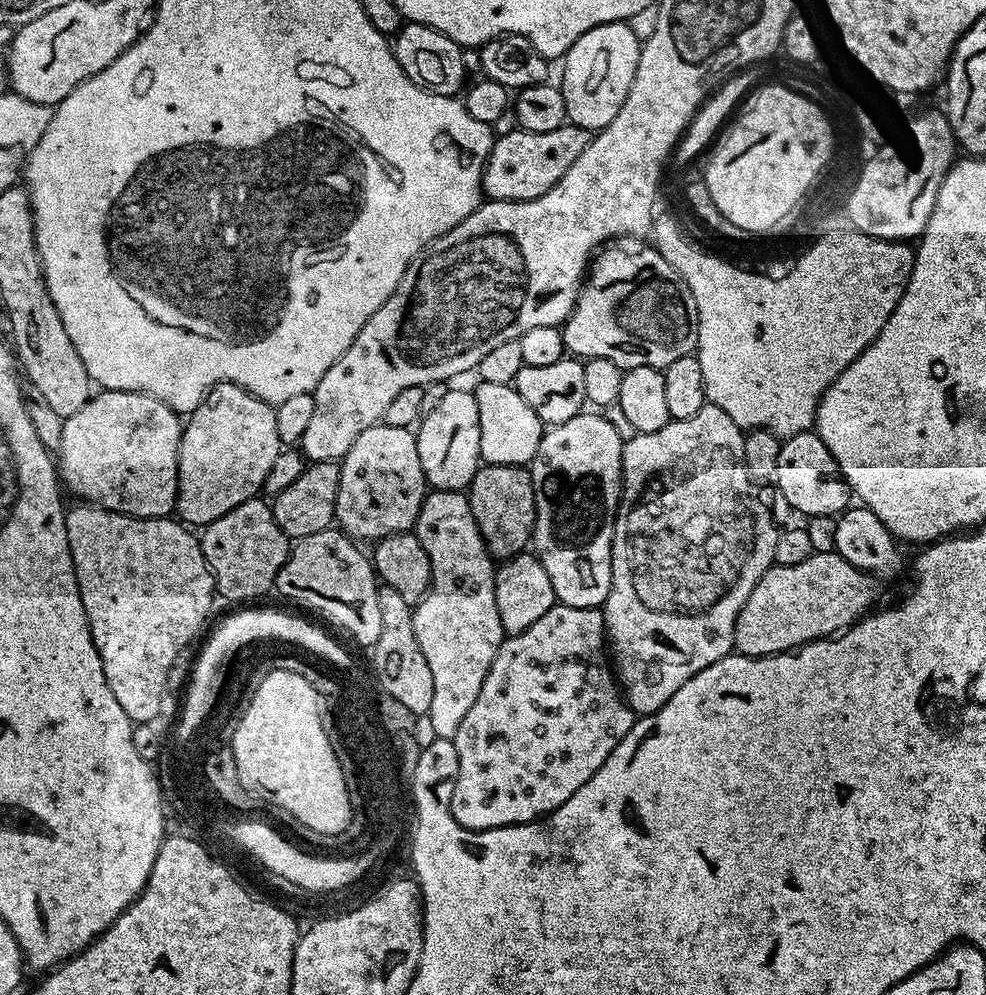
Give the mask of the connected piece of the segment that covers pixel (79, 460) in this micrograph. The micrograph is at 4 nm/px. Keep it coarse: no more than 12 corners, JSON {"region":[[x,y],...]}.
{"region":[[100,390],[63,417],[58,476],[145,520],[176,507],[181,417]]}

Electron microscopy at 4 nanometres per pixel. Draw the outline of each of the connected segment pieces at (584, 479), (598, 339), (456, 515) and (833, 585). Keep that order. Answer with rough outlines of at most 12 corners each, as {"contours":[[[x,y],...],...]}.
{"contours":[[[585,410],[545,431],[531,543],[557,601],[600,608],[624,441]],[[652,246],[595,253],[562,325],[576,358],[663,370],[696,307]],[[429,491],[414,534],[432,578],[412,608],[455,741],[506,639],[496,568],[463,491]],[[839,552],[776,564],[734,626],[741,656],[790,652],[869,615],[877,577]]]}

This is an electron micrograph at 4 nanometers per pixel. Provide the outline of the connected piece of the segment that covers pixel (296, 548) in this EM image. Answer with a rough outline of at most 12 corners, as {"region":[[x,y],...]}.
{"region":[[335,527],[299,537],[275,591],[360,644],[382,634],[378,577]]}

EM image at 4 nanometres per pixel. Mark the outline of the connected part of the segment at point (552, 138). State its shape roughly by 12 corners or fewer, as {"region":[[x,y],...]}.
{"region":[[518,126],[484,163],[488,200],[533,200],[570,170],[585,133]]}

